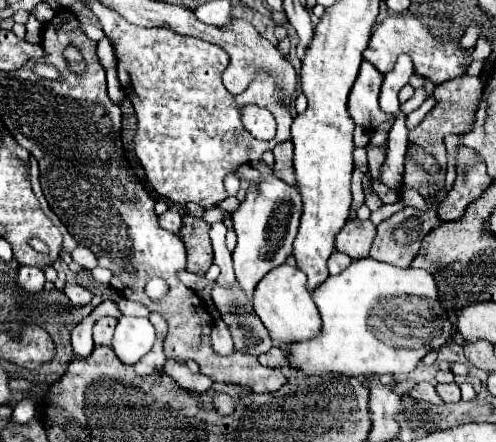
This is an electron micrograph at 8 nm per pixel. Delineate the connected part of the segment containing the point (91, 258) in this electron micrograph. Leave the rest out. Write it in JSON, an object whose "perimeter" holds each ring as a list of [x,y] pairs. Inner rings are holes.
{"perimeter":[[[78,246],[78,248],[72,252],[72,260],[74,260],[78,266],[88,268],[88,270],[96,268],[96,264],[98,264],[96,256],[94,256],[94,254],[92,254],[92,250],[90,250],[90,248],[86,248],[86,246]]]}

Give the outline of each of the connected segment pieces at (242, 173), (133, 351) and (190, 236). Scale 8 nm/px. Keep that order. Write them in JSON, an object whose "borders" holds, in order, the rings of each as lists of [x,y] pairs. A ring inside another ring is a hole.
{"borders":[[[[238,166],[234,174],[240,178],[240,190],[238,190],[236,198],[242,200],[246,194],[246,186],[250,186],[250,182],[254,182],[254,178],[258,178],[258,170],[252,166]]],[[[122,316],[116,324],[112,350],[124,364],[136,364],[154,346],[156,332],[148,318]]],[[[186,214],[182,220],[182,228],[178,232],[188,252],[186,270],[198,276],[206,274],[206,270],[212,264],[212,244],[210,244],[208,230],[210,226],[202,218]]]]}

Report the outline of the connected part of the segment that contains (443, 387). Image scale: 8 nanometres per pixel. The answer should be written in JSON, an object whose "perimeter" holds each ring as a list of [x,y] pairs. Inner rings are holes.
{"perimeter":[[[436,384],[436,392],[444,402],[458,402],[460,400],[458,384]]]}

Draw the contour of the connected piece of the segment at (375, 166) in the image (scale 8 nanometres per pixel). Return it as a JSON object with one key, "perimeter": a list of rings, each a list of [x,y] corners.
{"perimeter":[[[366,146],[366,154],[368,154],[368,166],[370,166],[370,176],[374,180],[378,180],[378,174],[380,174],[380,166],[388,154],[388,150],[382,150],[382,148],[372,148],[372,146]]]}

